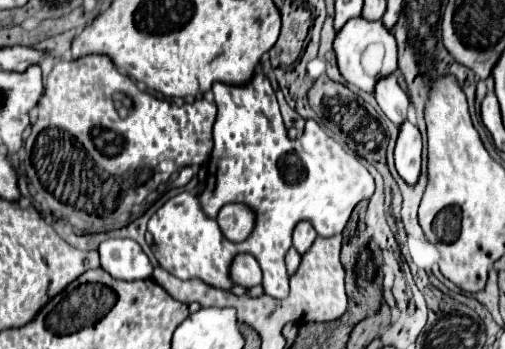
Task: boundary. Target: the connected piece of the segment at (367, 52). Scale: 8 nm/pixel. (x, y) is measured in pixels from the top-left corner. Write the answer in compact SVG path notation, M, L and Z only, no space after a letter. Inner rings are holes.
M352 18L346 26L336 34L334 50L338 58L340 74L346 82L358 86L364 92L374 92L378 78L386 78L386 74L398 72L398 48L390 30L382 26L382 22L368 22L364 18Z

